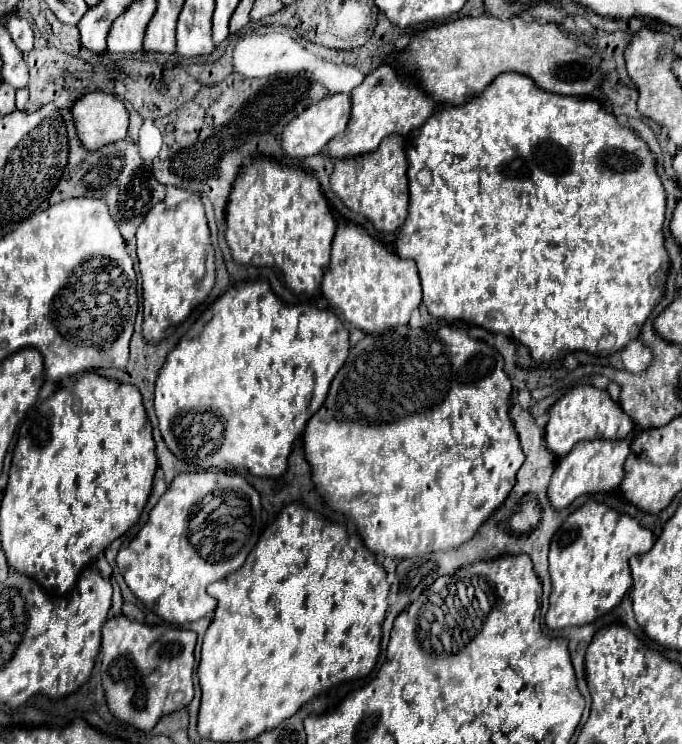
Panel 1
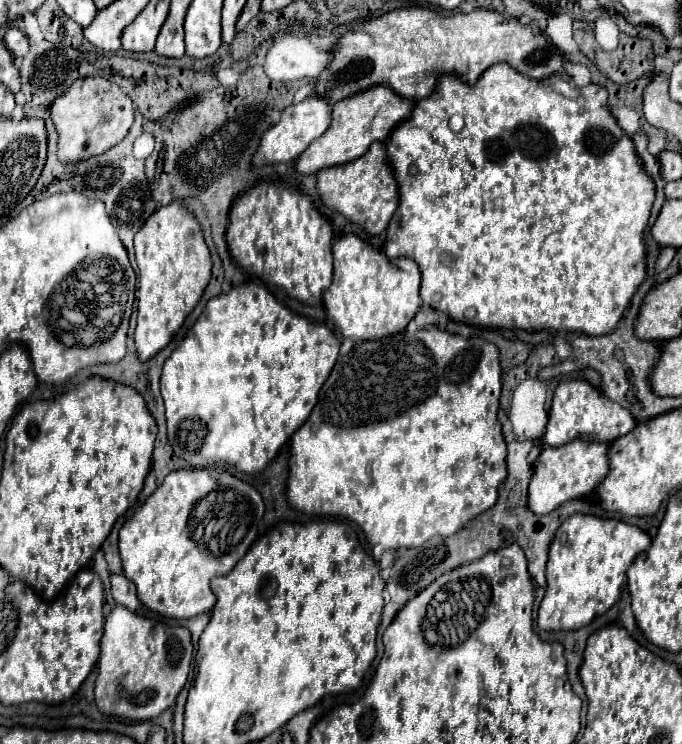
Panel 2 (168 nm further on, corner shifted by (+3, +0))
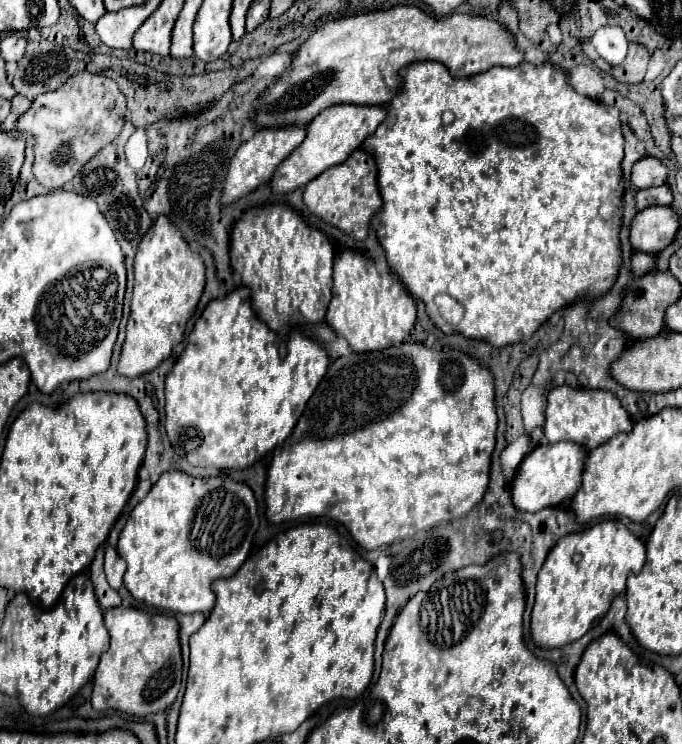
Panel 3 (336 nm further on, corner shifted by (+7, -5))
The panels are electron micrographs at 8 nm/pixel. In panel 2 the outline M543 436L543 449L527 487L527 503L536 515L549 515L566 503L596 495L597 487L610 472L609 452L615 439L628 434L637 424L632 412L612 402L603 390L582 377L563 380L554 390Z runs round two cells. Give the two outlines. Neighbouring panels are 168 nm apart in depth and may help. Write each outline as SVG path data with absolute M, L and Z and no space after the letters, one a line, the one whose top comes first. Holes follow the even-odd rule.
M582 377L563 380L557 385L553 396L542 440L545 446L561 447L579 438L612 444L615 439L632 431L637 424L630 410L612 402L603 390L594 387Z
M588 438L574 439L561 447L543 445L536 463L534 473L527 487L527 503L530 511L536 515L549 515L556 508L566 503L585 499L585 496L596 495L597 487L610 472L609 443L588 440Z

